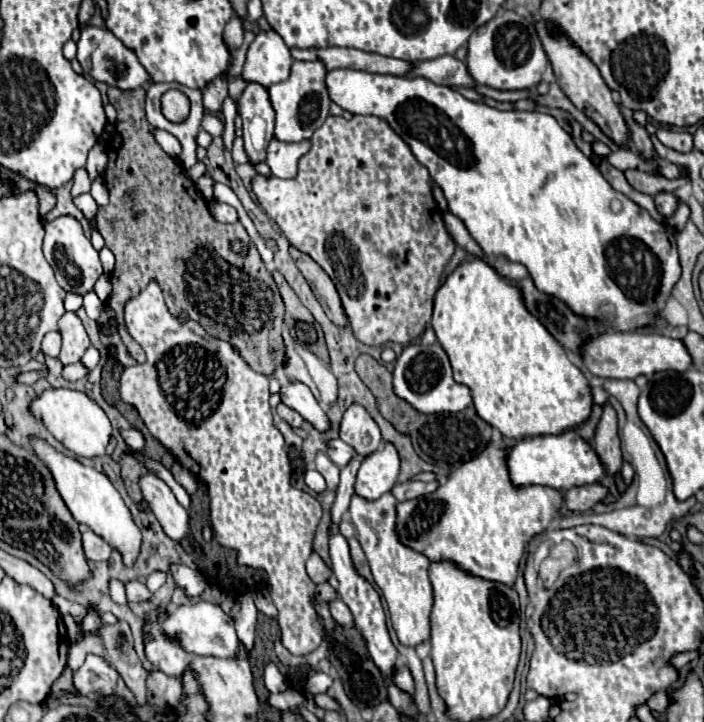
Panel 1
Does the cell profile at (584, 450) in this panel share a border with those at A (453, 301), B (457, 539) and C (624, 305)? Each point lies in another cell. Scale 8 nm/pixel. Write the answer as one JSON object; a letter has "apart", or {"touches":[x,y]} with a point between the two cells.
{"A":{"touches":[541,434]},"B":{"touches":[526,485]},"C":"apart"}

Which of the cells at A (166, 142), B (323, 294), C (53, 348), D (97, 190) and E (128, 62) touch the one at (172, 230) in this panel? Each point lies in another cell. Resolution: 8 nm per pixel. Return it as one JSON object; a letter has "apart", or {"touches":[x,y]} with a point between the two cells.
{"A":{"touches":[161,146]},"B":"apart","C":"apart","D":{"touches":[107,192]},"E":{"touches":[126,89]}}

